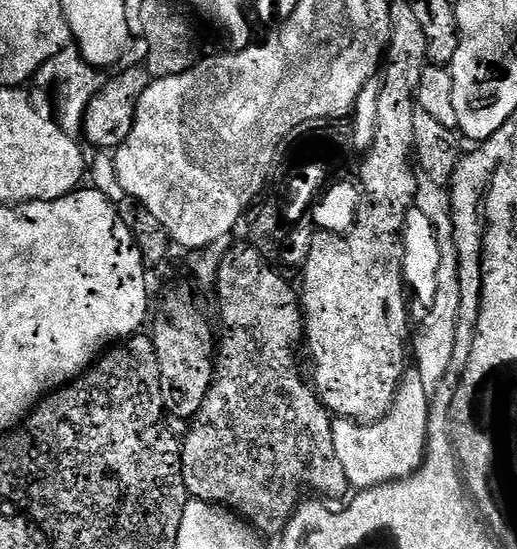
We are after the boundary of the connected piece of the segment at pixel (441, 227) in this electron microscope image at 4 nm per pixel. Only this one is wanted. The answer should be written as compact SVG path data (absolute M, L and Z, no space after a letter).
M420 177L415 184L414 209L427 218L431 225L430 237L438 245L441 264L437 271L437 294L431 306L426 307L423 323L413 330L413 366L419 371L421 384L432 392L449 367L453 356L454 338L457 336L458 308L461 305L460 273L458 272L457 246L454 244L453 216L451 215L451 195L447 186L433 184L433 180Z

